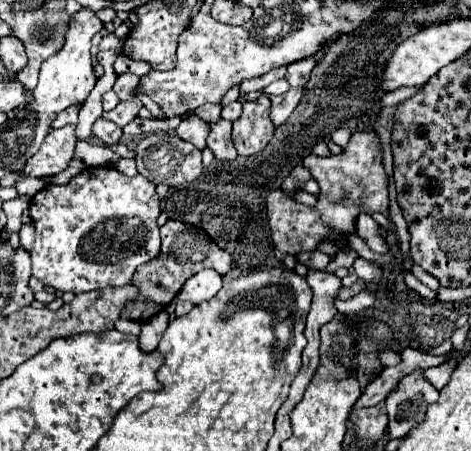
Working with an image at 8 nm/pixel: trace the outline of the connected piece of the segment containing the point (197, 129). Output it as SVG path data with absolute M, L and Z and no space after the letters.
M195 114L191 115L189 119L181 121L181 125L177 127L177 135L179 135L183 141L192 143L200 151L206 147L206 137L208 133L209 125Z

